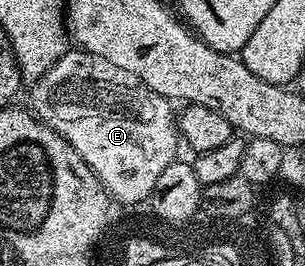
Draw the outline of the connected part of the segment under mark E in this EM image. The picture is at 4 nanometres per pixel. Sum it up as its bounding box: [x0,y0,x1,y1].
[29,48,181,207]

